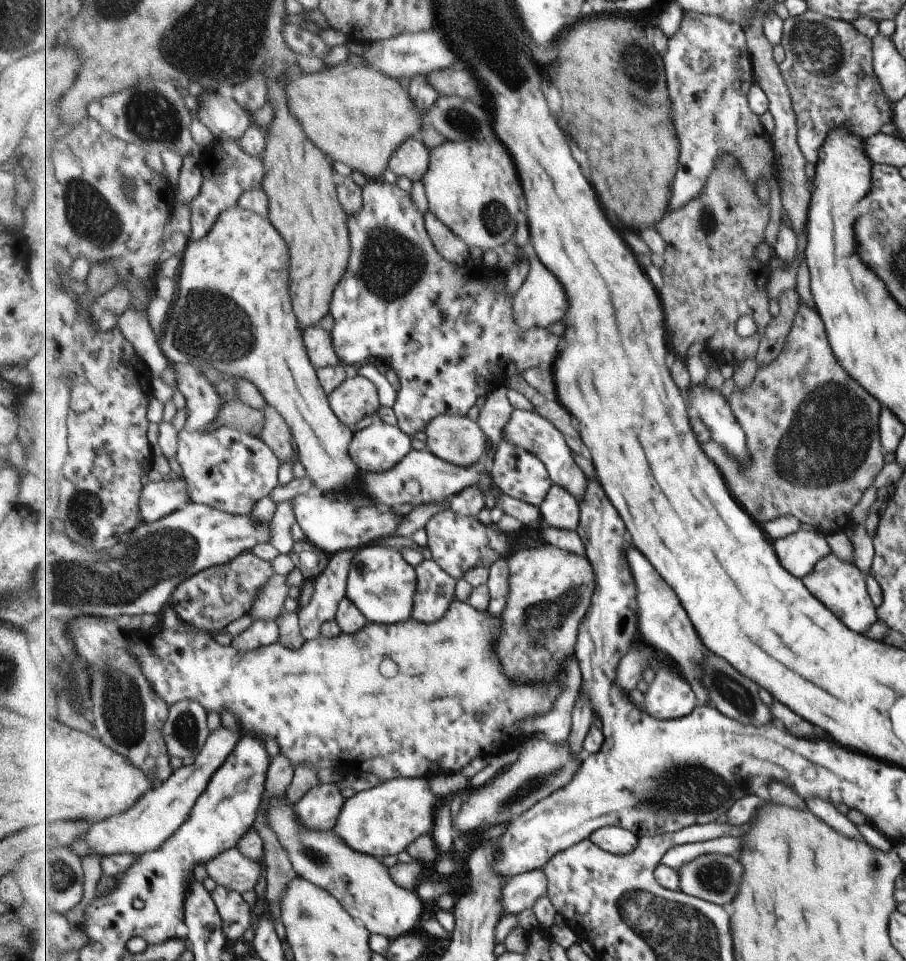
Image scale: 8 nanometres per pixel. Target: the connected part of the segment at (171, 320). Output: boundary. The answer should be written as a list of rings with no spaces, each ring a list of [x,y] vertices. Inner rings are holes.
[[[237,206],[225,210],[205,238],[189,241],[181,256],[178,294],[160,339],[163,354],[173,366],[193,365],[202,371],[224,369],[228,375],[253,382],[268,404],[279,410],[291,427],[302,466],[314,486],[323,493],[341,494],[355,506],[373,505],[373,500],[361,494],[357,484],[361,470],[350,455],[353,428],[343,424],[331,408],[329,395],[319,380],[318,366],[311,362],[289,290],[291,252],[287,240],[277,230],[269,216]]]

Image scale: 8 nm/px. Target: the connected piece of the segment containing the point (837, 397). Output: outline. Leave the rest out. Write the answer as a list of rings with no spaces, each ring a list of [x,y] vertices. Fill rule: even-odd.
[[[801,299],[793,328],[779,358],[759,369],[751,386],[735,389],[729,400],[747,435],[751,452],[749,464],[737,462],[719,442],[713,440],[707,442],[703,450],[715,460],[717,468],[727,472],[727,482],[737,500],[743,502],[745,496],[749,504],[757,508],[747,512],[751,512],[759,524],[793,515],[823,536],[839,532],[851,524],[849,512],[853,504],[865,488],[873,486],[873,480],[884,464],[877,426],[882,405],[839,364],[827,341],[822,317],[815,308],[807,308]]]

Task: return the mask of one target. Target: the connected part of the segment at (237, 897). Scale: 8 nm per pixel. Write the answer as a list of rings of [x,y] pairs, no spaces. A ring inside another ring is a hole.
[[[217,886],[212,893],[219,914],[222,916],[224,931],[232,942],[241,941],[249,928],[255,927],[256,917],[251,905],[243,900],[239,892]]]

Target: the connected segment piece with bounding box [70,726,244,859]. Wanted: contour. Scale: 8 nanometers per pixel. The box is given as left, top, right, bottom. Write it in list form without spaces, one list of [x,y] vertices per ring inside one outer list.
[[[224,726],[215,729],[207,739],[206,747],[199,753],[199,756],[195,757],[192,765],[182,766],[173,772],[171,780],[149,790],[147,796],[143,796],[143,800],[135,804],[135,808],[119,816],[107,818],[105,822],[95,823],[95,826],[87,830],[87,834],[79,836],[71,844],[71,850],[75,850],[84,859],[85,856],[93,856],[93,854],[103,854],[103,857],[117,853],[142,855],[161,848],[165,841],[169,840],[187,822],[193,806],[197,804],[201,794],[207,790],[215,772],[235,752],[243,733],[244,731],[239,726],[233,729]]]

